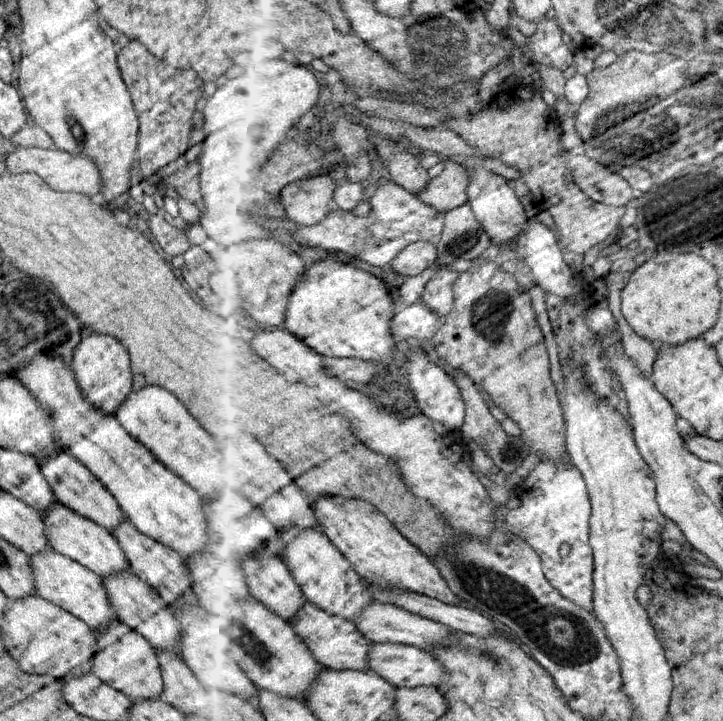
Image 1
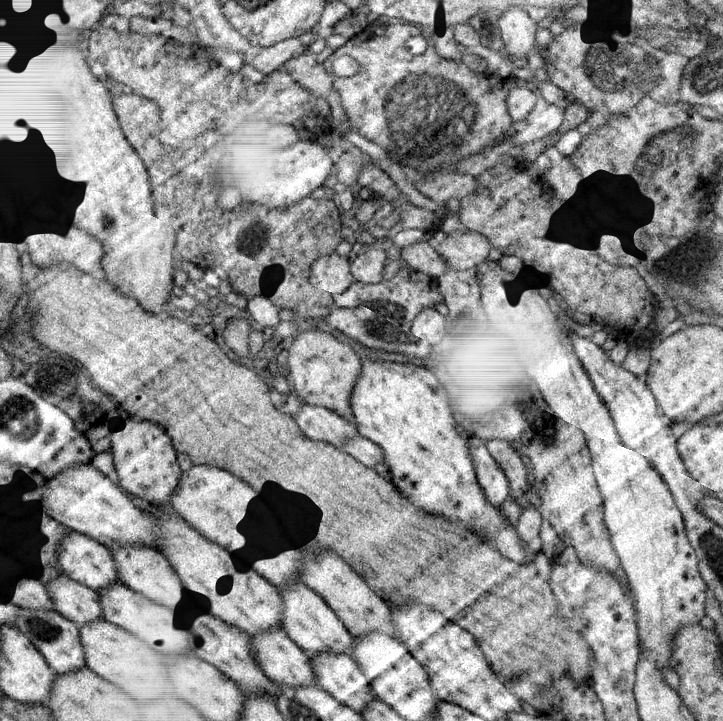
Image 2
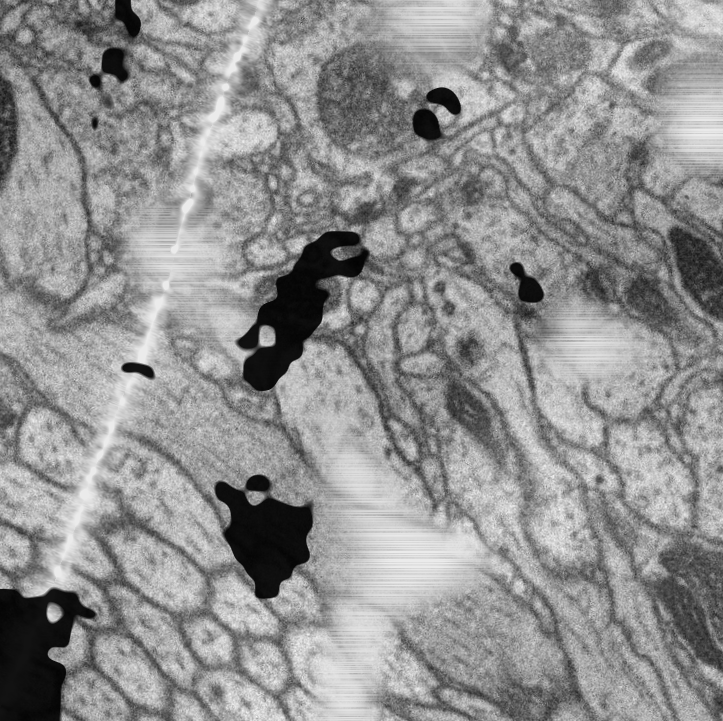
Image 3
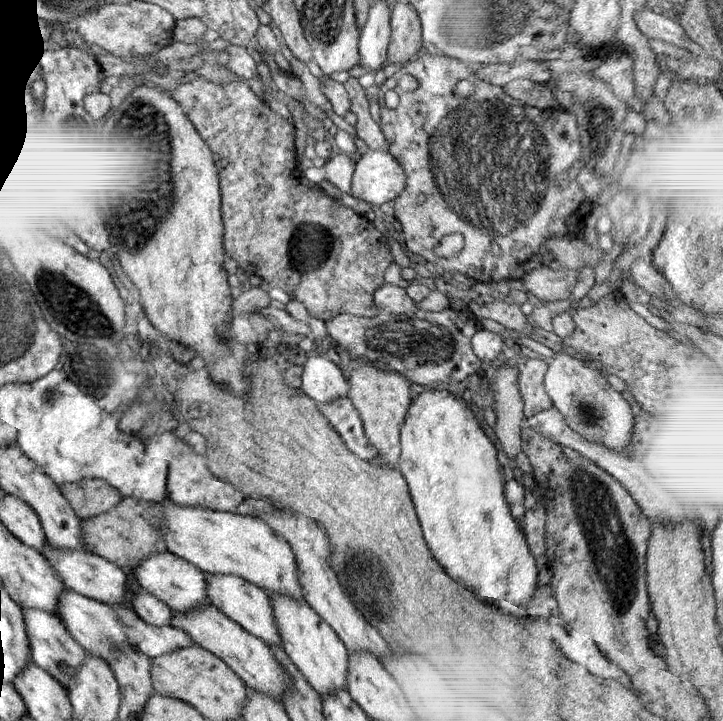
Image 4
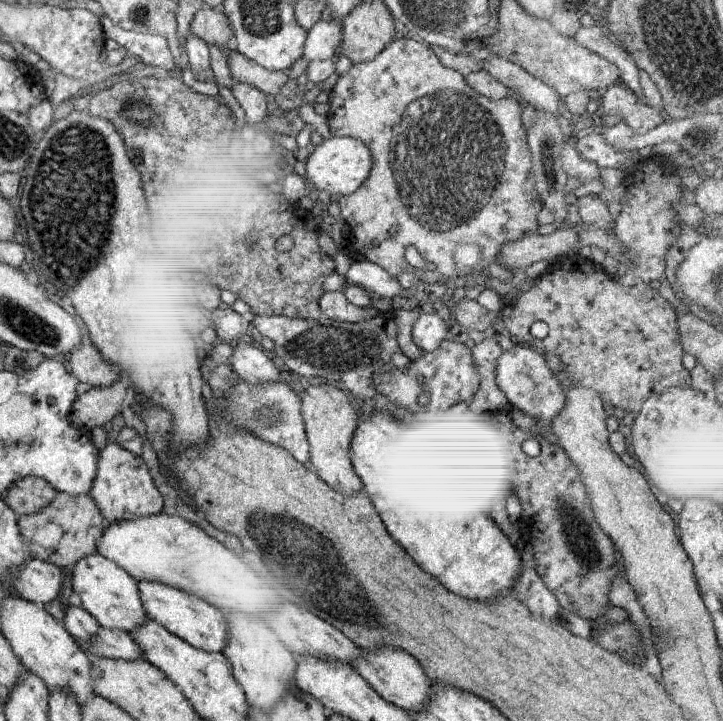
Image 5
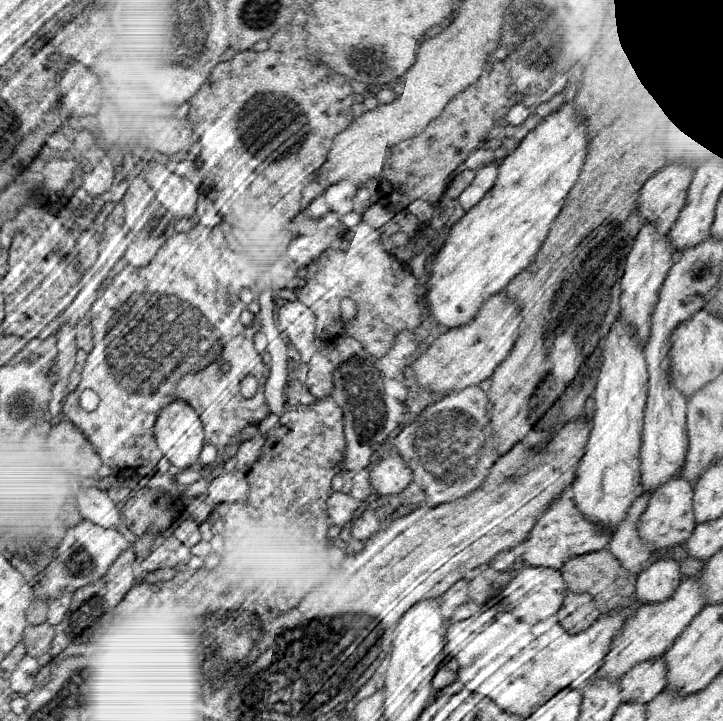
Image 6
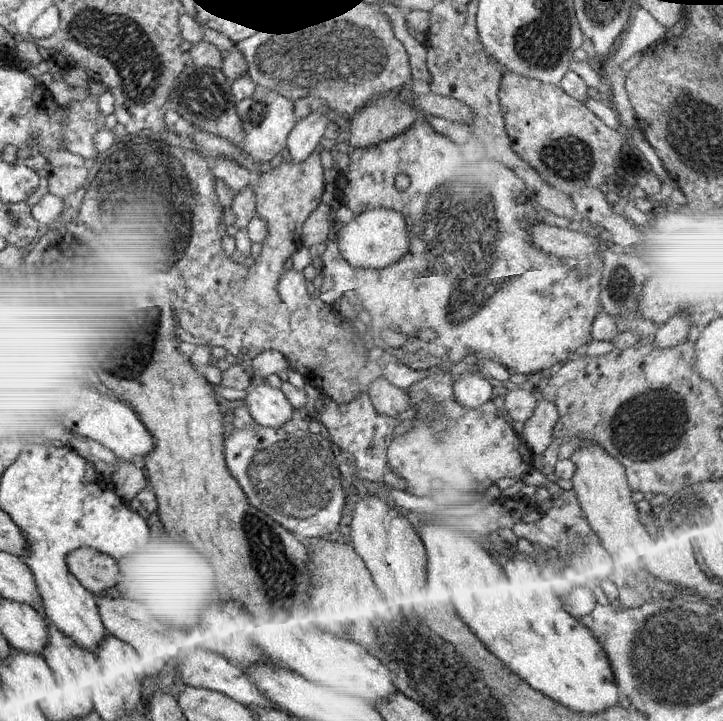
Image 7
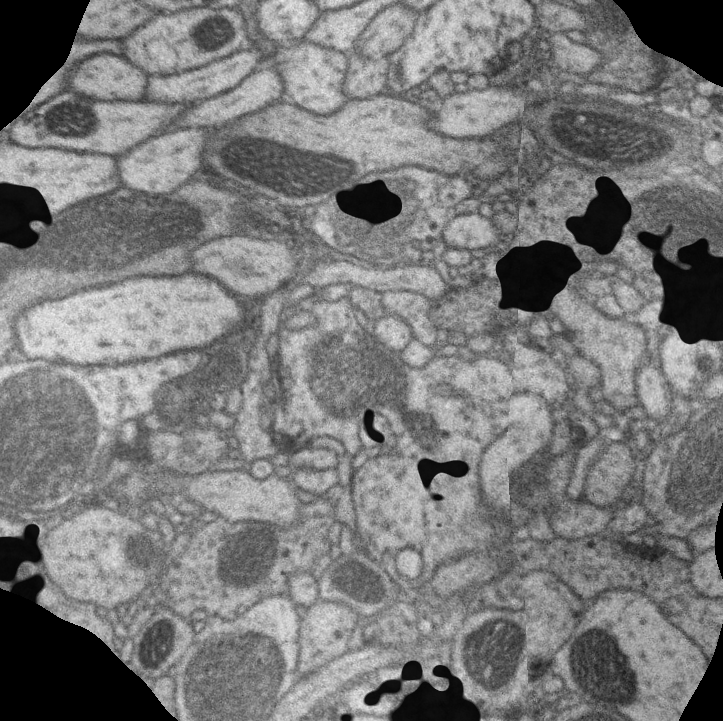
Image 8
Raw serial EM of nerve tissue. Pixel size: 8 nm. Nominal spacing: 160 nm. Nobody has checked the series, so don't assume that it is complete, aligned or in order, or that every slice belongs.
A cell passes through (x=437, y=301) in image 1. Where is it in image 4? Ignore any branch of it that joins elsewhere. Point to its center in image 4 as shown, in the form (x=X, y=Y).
(x=533, y=373)

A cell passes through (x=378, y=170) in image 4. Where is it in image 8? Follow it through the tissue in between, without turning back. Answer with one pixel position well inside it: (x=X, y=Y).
(x=517, y=429)

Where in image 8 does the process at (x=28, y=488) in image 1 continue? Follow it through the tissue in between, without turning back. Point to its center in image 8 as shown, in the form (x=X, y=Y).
(x=217, y=77)

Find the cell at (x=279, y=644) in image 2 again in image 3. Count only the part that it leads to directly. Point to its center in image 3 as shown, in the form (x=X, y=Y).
(x=211, y=643)

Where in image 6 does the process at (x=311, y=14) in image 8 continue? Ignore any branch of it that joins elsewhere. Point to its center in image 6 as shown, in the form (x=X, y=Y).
(x=657, y=583)

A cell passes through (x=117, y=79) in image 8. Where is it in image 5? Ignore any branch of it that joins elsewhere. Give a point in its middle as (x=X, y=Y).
(x=265, y=669)

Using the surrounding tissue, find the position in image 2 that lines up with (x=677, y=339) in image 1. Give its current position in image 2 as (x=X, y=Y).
(x=701, y=407)

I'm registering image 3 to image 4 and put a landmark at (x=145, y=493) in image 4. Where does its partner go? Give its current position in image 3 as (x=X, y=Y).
(x=3, y=474)

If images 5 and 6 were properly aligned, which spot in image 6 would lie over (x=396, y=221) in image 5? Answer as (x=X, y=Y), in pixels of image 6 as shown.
(x=215, y=375)

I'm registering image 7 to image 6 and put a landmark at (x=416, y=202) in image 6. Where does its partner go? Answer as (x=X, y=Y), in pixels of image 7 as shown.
(x=526, y=513)

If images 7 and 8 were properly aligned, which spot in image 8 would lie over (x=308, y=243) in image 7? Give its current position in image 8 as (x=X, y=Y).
(x=570, y=357)

